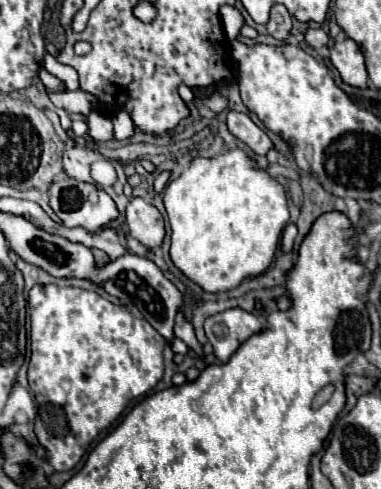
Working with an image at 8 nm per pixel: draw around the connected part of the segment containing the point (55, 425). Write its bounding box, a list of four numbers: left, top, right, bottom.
[28,285,166,471]

